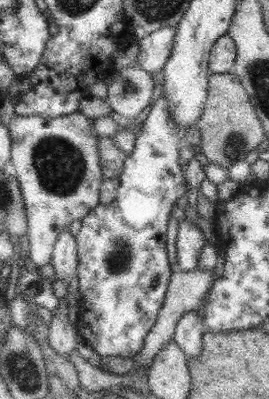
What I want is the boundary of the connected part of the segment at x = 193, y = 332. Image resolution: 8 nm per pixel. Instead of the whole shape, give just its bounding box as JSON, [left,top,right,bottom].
[173,311,209,359]

